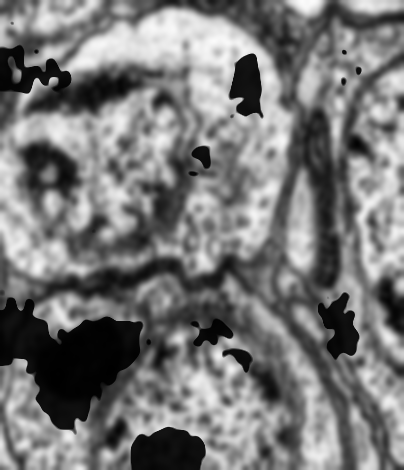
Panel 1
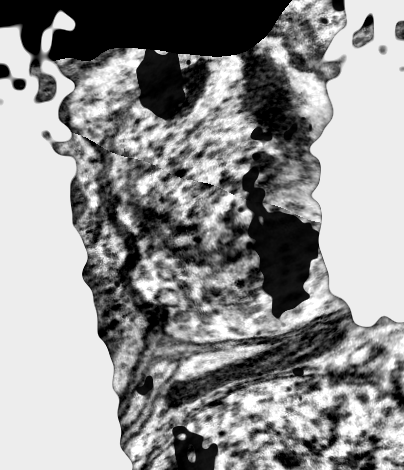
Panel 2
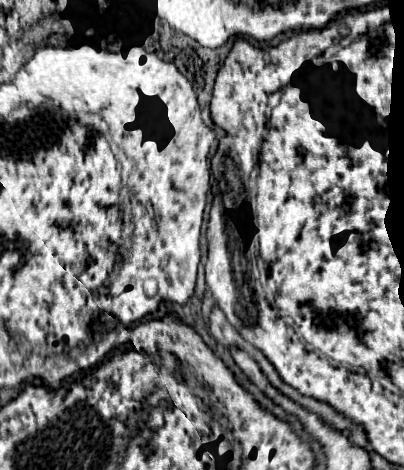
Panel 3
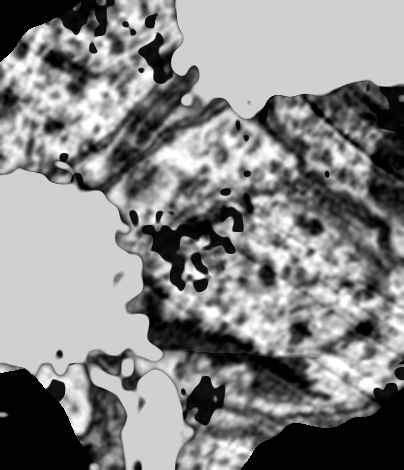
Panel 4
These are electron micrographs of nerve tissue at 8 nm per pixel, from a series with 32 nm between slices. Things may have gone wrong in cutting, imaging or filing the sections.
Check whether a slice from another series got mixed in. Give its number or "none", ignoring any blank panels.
none

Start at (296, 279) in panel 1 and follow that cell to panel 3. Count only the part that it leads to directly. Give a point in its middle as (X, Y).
(224, 333)

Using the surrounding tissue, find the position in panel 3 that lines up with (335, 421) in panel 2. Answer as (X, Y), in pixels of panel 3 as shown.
(306, 151)

